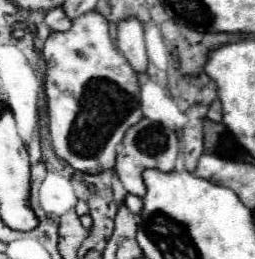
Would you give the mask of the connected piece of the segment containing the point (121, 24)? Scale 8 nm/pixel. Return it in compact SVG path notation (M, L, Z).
M126 17L118 21L118 49L128 59L136 73L146 71L148 57L144 45L144 25L136 17Z

